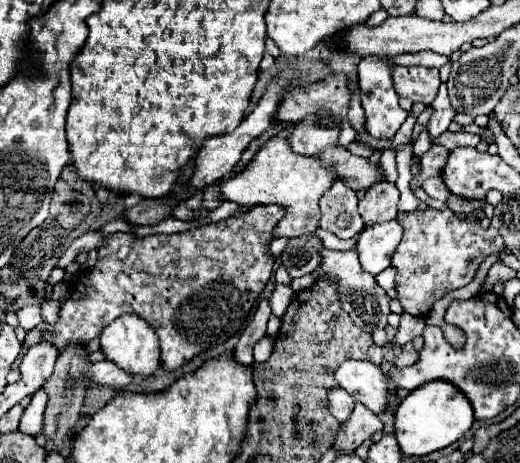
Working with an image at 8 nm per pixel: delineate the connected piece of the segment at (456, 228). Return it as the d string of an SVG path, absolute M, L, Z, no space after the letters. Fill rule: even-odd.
M448 208L406 212L406 216L398 218L398 222L404 230L404 236L392 254L390 266L396 268L398 300L404 312L412 316L424 316L444 294L470 284L484 258L504 248L498 230L482 228L480 222L474 222L470 218L460 220Z

